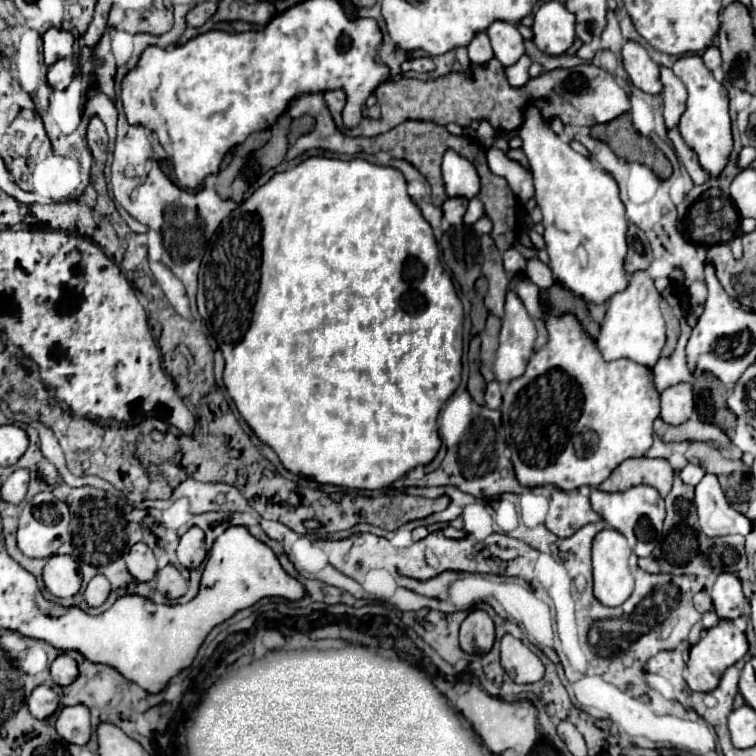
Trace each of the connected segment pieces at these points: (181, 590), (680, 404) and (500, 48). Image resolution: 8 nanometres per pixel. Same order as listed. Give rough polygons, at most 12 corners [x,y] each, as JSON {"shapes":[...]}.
{"shapes":[[[175,566],[157,572],[157,590],[169,600],[187,592]],[[691,384],[661,394],[661,418],[679,426],[695,410]],[[493,22],[487,28],[495,58],[503,66],[525,54],[515,24]]]}

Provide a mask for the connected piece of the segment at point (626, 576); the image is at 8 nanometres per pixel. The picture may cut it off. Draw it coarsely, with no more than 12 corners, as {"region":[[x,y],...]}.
{"region":[[617,530],[593,538],[593,592],[601,604],[631,596],[631,548]]}

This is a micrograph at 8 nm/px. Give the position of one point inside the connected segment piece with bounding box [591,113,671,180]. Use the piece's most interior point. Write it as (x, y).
(619, 133)

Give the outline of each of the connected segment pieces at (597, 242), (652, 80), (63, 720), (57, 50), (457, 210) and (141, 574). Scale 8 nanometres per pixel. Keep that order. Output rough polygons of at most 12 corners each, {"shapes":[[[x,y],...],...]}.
{"shapes":[[[533,106],[519,136],[555,282],[607,304],[629,282],[615,178]],[[637,42],[623,46],[623,66],[631,82],[659,94],[659,64]],[[67,706],[57,732],[73,744],[87,744],[91,720],[87,706]],[[51,28],[43,34],[45,64],[73,54],[73,34]],[[449,198],[443,204],[445,220],[461,224],[467,198]],[[145,542],[127,554],[129,572],[139,582],[149,582],[157,560]]]}

